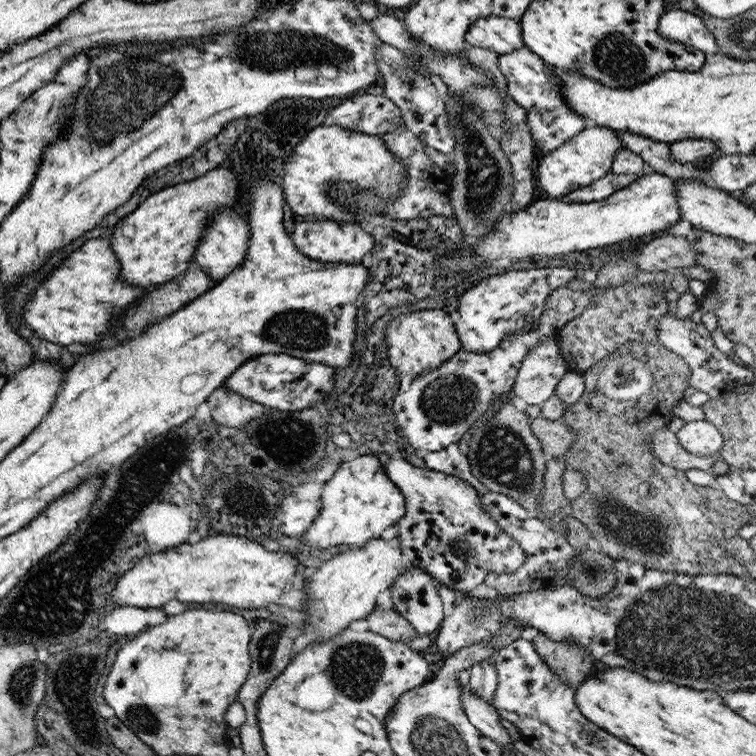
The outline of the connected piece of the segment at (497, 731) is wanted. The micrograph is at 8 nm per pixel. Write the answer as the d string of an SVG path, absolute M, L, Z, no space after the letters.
M462 686L461 701L464 712L467 714L469 721L484 736L489 736L499 747L506 746L514 749L514 740L510 737L506 728L500 723L500 715L493 705L488 705L486 701L476 697L472 690Z

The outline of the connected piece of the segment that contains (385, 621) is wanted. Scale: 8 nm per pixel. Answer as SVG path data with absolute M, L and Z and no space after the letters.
M377 608L366 617L368 630L370 632L380 633L390 640L403 641L406 638L415 638L418 636L415 626L398 610L384 610Z

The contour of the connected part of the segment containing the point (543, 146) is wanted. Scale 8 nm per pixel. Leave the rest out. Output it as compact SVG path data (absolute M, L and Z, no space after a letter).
M516 49L515 51L504 53L499 56L498 67L502 75L506 77L507 93L512 100L520 103L526 109L527 125L530 129L532 138L535 140L535 148L538 156L556 150L560 145L576 136L579 132L586 129L586 122L583 116L572 110L572 107L565 101L561 93L560 81L556 79L556 72L535 52L530 49Z

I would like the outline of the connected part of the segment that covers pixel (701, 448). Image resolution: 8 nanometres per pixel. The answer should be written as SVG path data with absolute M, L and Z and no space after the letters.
M707 421L687 422L675 433L680 445L698 457L714 456L724 447L724 437L720 430Z

